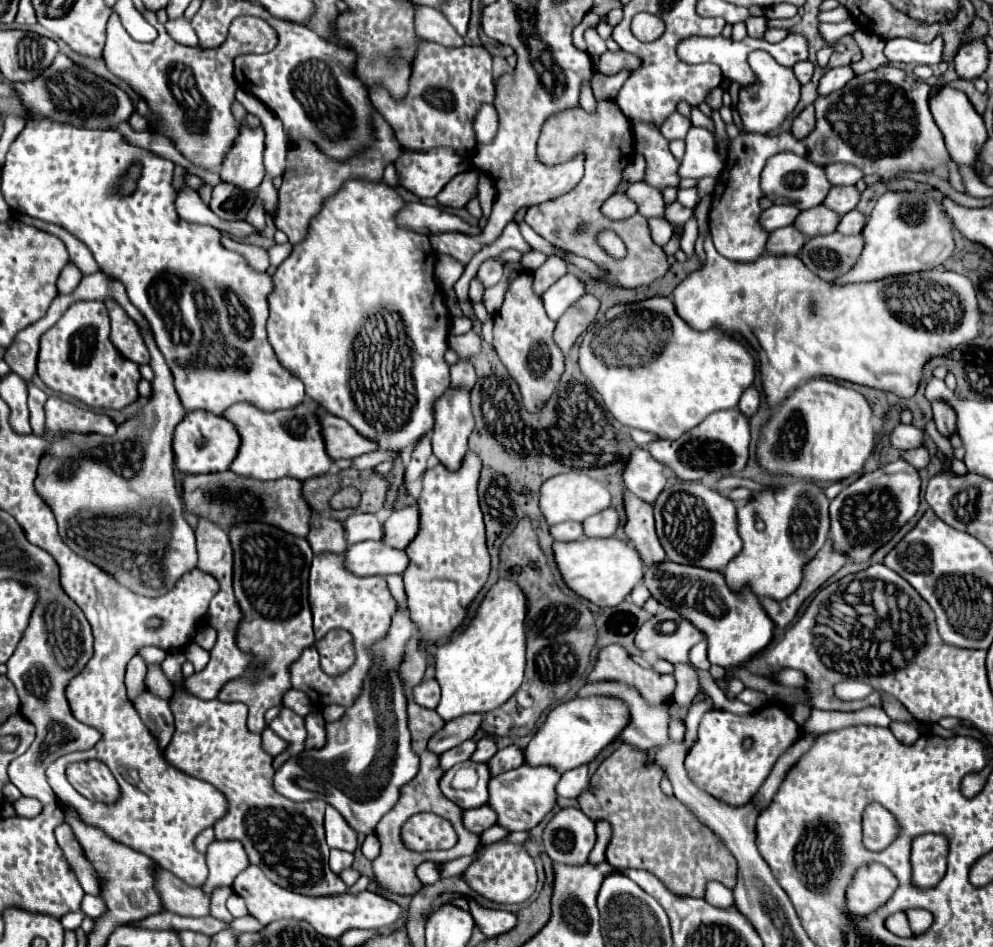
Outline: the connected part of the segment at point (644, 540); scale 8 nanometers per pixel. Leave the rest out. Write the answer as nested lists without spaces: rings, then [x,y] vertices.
[[[626,491],[624,495],[626,495],[626,517],[628,517],[624,531],[630,543],[642,555],[642,561],[646,567],[660,565],[662,561],[666,561],[666,555],[654,531],[652,505],[642,503],[642,499],[630,495],[630,491]]]

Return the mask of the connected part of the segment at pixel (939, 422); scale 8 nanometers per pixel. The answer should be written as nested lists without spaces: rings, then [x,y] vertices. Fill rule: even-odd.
[[[938,401],[932,403],[932,411],[934,411],[936,429],[946,439],[950,439],[952,433],[954,433],[954,427],[956,427],[956,415],[954,415],[954,411],[950,411],[950,407],[946,407],[946,403],[938,403]]]

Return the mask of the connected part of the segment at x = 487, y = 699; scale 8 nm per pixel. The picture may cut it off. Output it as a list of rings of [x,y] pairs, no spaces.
[[[498,579],[470,625],[438,647],[436,681],[440,683],[442,699],[436,713],[442,715],[444,721],[466,713],[488,713],[516,693],[526,667],[526,615],[528,599],[520,585],[510,579]]]

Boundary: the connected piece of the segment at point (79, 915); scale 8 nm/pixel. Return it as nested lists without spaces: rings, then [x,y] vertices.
[[[76,911],[76,913],[70,913],[70,915],[64,915],[60,921],[62,921],[62,925],[64,925],[64,929],[70,929],[70,931],[76,931],[80,925],[82,925],[82,921],[84,921],[84,911]]]

